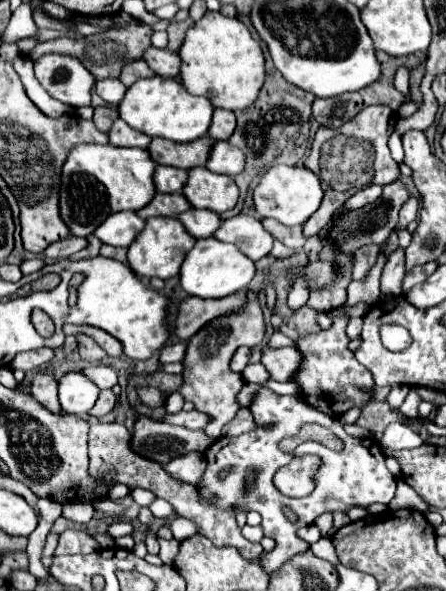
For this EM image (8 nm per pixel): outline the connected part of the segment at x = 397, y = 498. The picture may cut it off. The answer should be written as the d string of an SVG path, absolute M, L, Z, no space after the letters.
M402 479L398 481L396 495L394 495L394 499L388 503L388 507L390 507L390 509L410 507L410 509L418 509L420 513L428 513L428 509L430 509L430 505L428 505L424 499L420 499L418 493L416 493L412 487L408 487Z

